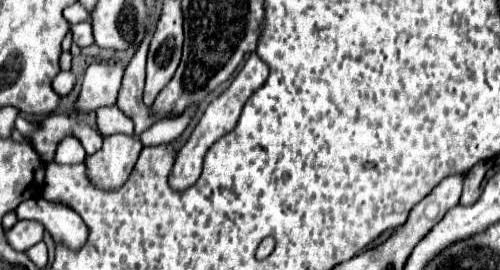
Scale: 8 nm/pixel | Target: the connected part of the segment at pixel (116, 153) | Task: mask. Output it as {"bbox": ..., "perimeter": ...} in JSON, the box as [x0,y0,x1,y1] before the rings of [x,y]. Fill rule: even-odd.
{"bbox":[86,136,142,190],"perimeter":[[[108,136],[100,152],[86,158],[90,180],[104,190],[116,190],[123,186],[130,176],[142,144],[136,136]],[[118,170],[126,170],[124,176],[118,176]]]}

